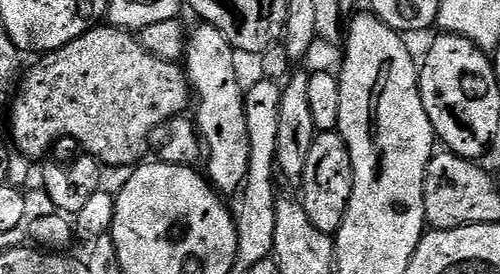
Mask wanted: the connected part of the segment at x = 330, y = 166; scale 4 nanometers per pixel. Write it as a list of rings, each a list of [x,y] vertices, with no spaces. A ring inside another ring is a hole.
[[[319,132],[315,136],[312,150],[308,155],[308,165],[305,166],[302,185],[304,185],[302,204],[312,225],[328,236],[337,234],[346,216],[354,188],[354,166],[350,151],[339,133]]]

